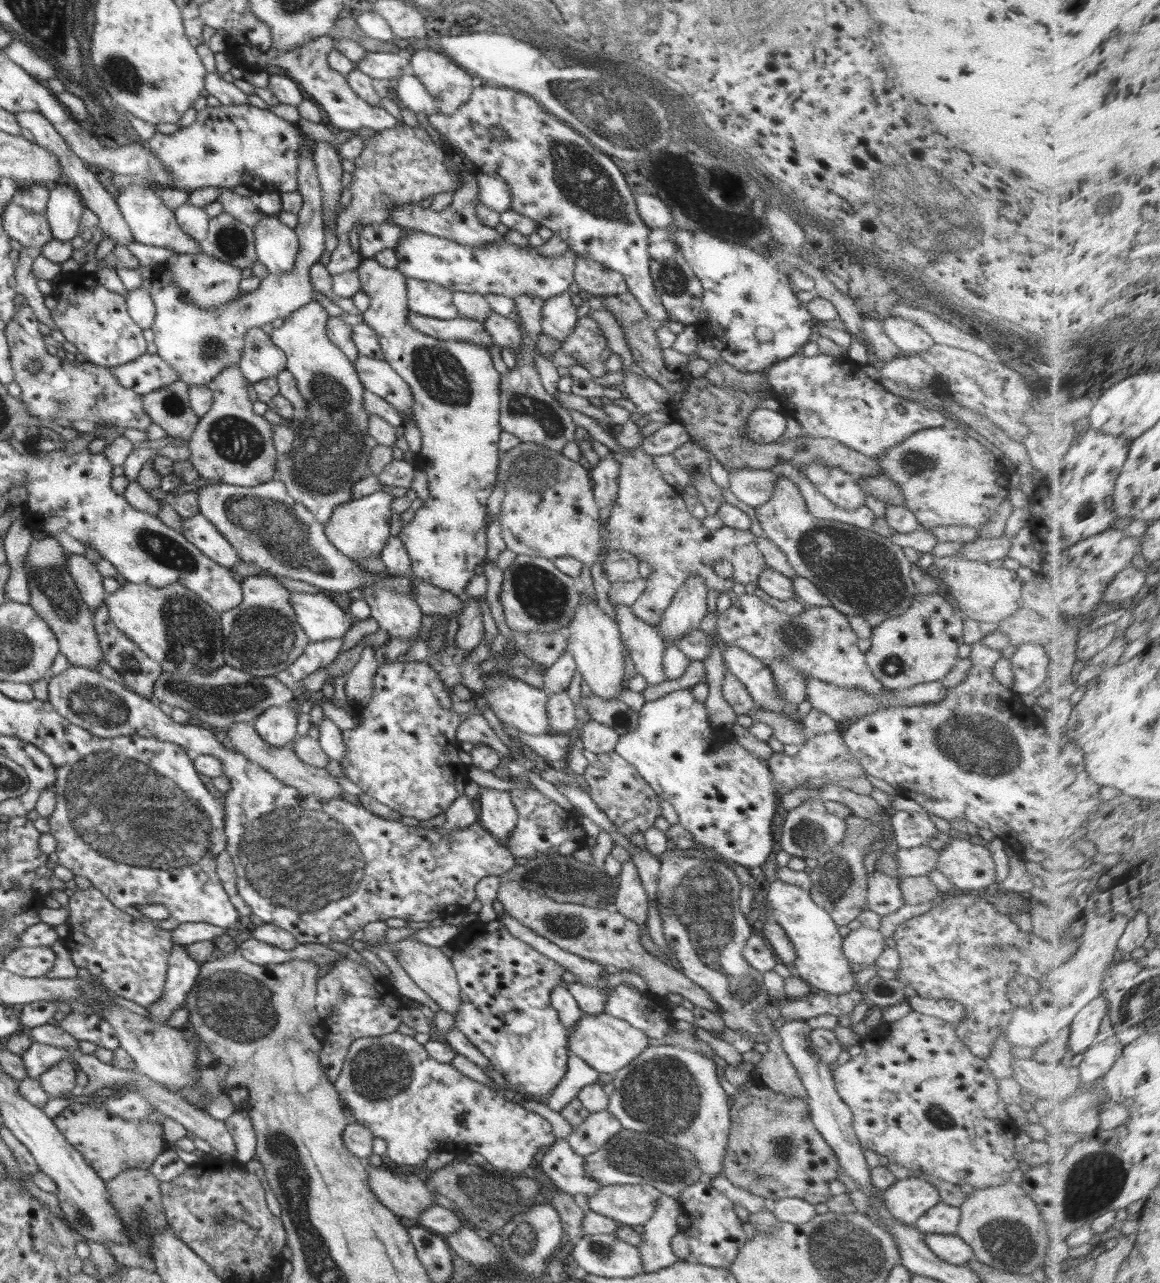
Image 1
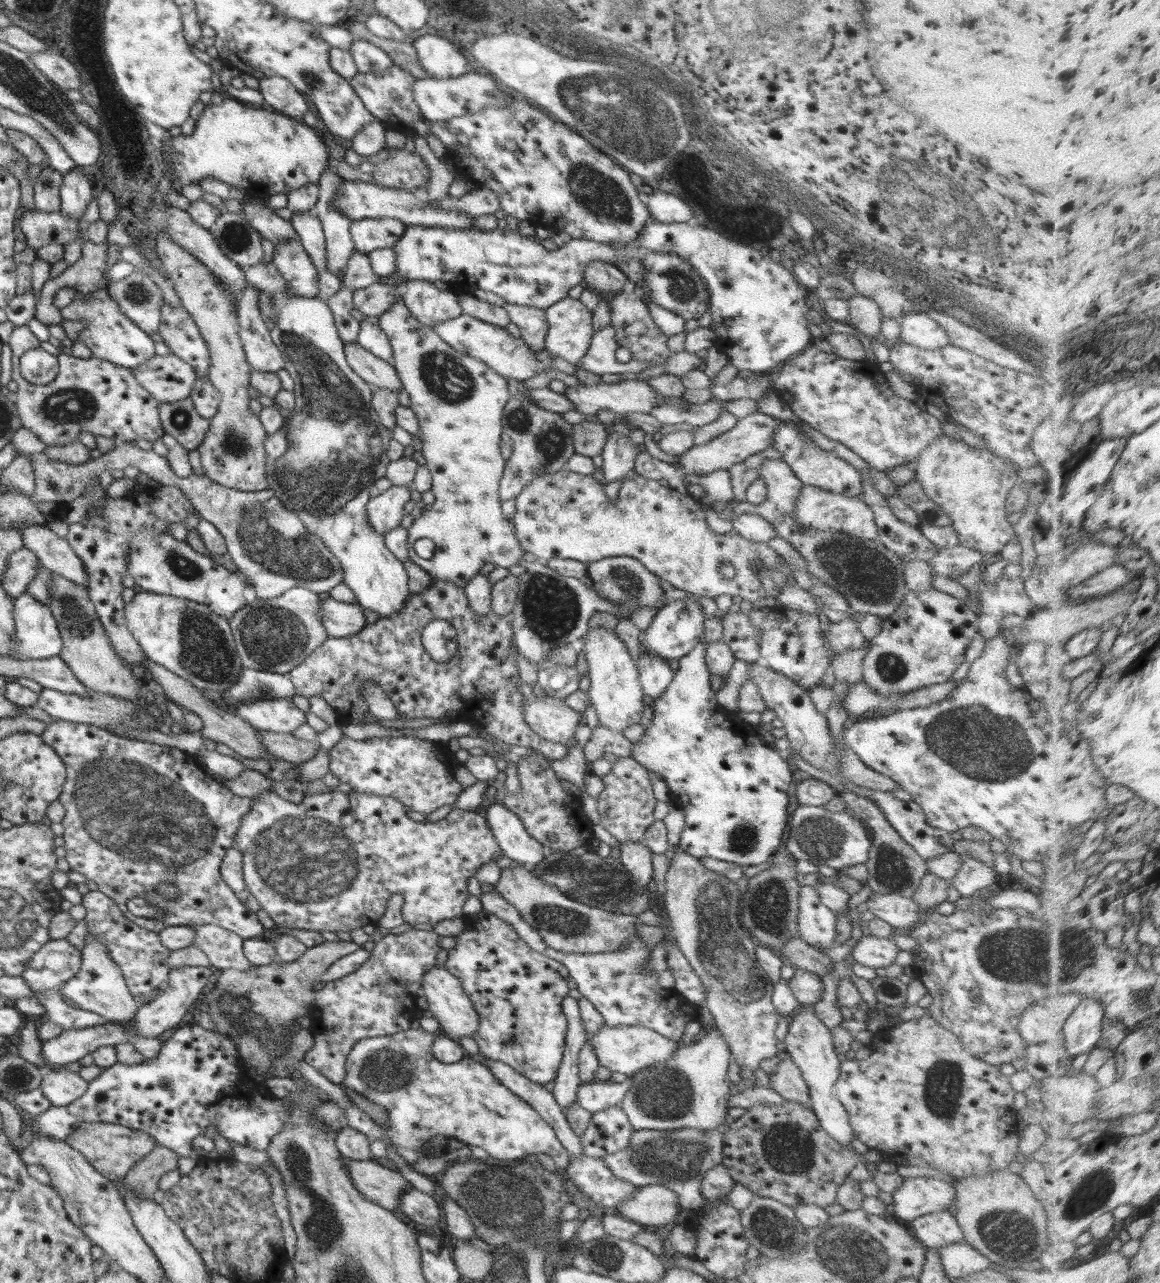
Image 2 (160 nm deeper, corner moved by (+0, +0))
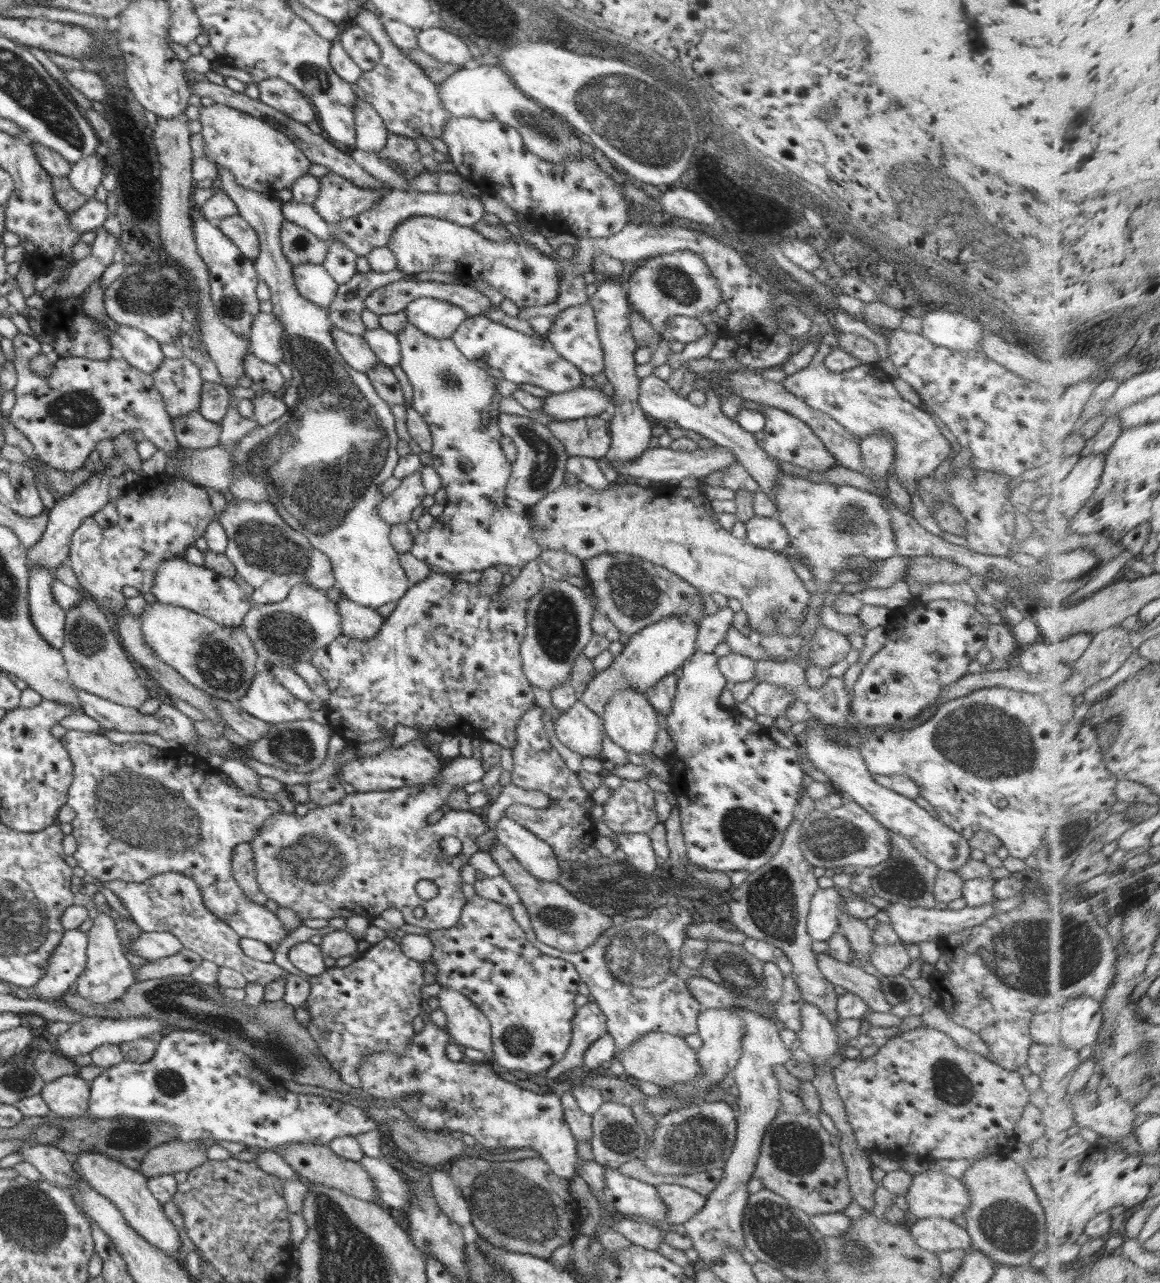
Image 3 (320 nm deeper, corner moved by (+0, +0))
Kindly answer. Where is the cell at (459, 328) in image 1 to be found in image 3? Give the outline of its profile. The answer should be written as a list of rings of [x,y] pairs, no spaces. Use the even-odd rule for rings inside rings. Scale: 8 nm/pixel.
[[[486,315],[468,317],[451,336],[458,350],[476,366],[497,379],[516,384],[534,384],[551,394],[562,394],[582,384],[582,371],[562,358],[552,343],[538,336],[527,335],[488,319]]]

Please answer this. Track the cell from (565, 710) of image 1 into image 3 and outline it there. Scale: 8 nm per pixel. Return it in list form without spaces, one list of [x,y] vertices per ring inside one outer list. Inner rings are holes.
[[[674,614],[668,618],[662,618],[660,622],[652,623],[640,632],[634,633],[622,651],[614,657],[613,662],[605,670],[599,672],[588,684],[582,694],[583,704],[593,713],[602,715],[606,703],[614,693],[628,689],[628,687],[642,694],[646,693],[656,685],[656,682],[660,681],[660,678],[664,678],[668,673],[673,673],[696,652],[697,634],[698,623],[694,622],[687,614],[680,616]]]

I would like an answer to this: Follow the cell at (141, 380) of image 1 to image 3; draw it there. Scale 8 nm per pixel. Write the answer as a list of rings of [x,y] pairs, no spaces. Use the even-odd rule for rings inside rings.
[[[164,357],[163,364],[151,375],[166,413],[172,419],[198,411],[204,380],[200,377],[200,369],[189,357]]]

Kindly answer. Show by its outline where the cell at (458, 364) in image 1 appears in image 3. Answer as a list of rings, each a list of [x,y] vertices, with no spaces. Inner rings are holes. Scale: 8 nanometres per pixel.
[[[409,321],[396,336],[401,346],[401,369],[413,386],[414,402],[410,407],[426,421],[432,436],[432,468],[440,476],[441,488],[447,494],[444,511],[436,518],[436,524],[428,531],[419,531],[413,539],[410,554],[428,566],[432,564],[444,574],[453,576],[472,570],[483,571],[497,564],[524,566],[527,562],[538,560],[543,550],[533,541],[531,524],[506,507],[505,490],[510,479],[511,463],[499,444],[503,436],[499,430],[499,403],[503,397],[496,389],[499,379],[468,360],[452,339],[428,336]]]

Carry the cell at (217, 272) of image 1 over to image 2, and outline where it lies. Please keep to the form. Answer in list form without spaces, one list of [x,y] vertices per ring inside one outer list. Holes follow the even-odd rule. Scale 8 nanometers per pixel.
[[[168,236],[154,240],[155,252],[164,268],[164,276],[172,281],[174,290],[198,326],[200,334],[209,350],[209,371],[207,379],[221,394],[216,415],[210,419],[208,433],[200,443],[200,454],[204,476],[217,485],[231,487],[244,492],[269,489],[266,475],[268,460],[264,431],[258,415],[249,407],[248,384],[251,369],[245,357],[239,335],[236,305],[225,284],[212,271],[189,252],[174,244]]]

